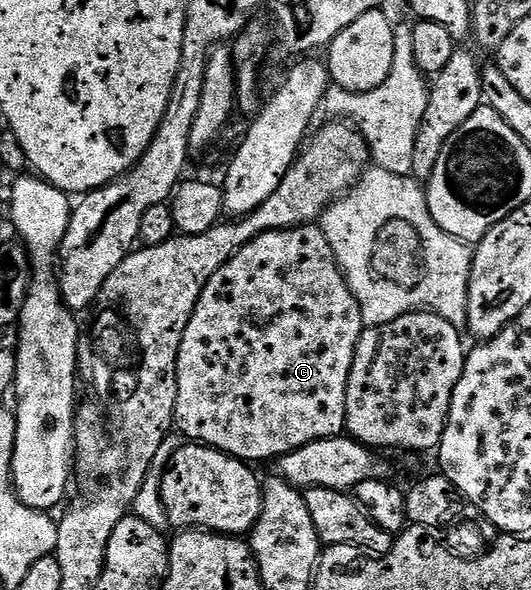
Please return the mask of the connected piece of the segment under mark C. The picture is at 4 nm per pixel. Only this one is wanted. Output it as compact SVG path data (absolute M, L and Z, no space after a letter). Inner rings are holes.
M305 225L262 233L257 239L247 243L210 277L209 283L201 291L201 297L193 316L190 317L190 323L186 326L177 361L178 397L175 422L178 424L178 431L180 427L179 434L185 440L202 443L205 447L213 447L226 452L227 455L233 455L235 459L245 461L253 461L252 459L276 461L290 454L291 451L298 450L299 447L341 434L346 427L346 389L354 365L356 346L360 334L365 329L362 309L347 279L344 278L343 271L336 263L334 253L330 249L330 241L326 241L326 233L319 225Z

